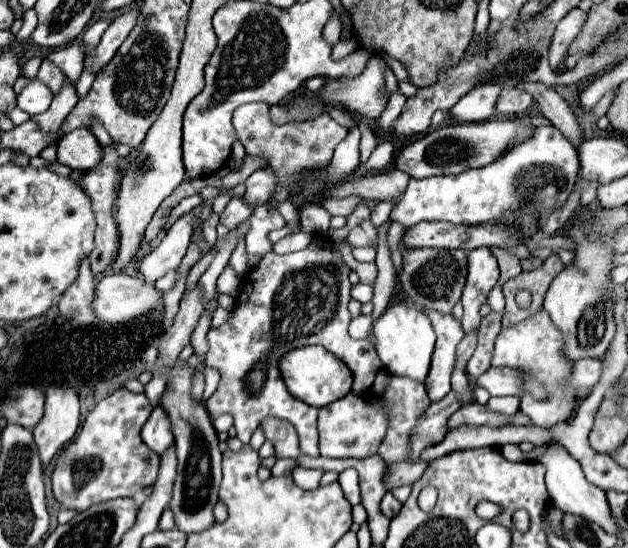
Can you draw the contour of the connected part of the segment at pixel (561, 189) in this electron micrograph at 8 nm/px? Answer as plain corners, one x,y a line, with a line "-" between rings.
537,126
529,140
505,150
495,162
467,170
455,176
435,176
409,182
401,202
393,208
391,220
401,222
405,228
423,220
441,220
451,224
487,224
501,220
505,212
533,214
533,218
547,218
561,208
577,182
579,160
575,146
555,128

